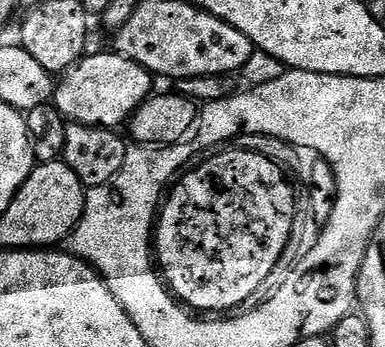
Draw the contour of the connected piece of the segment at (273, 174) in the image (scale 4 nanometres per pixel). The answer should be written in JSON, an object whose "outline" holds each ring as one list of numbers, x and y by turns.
{"outline":[[248,149,219,153,212,155,217,157,198,166,193,173,185,172,175,182,176,190,174,185,167,194,154,229,154,253,158,258,159,268,160,265,164,268,162,277,167,288,189,310,205,309,208,312,205,314,208,315,239,310,249,304,247,301,252,296,255,298,259,294,262,283,274,271,284,249,293,240,292,226,298,221,296,193,292,190,291,183,284,178,285,170,271,156,263,157]]}

